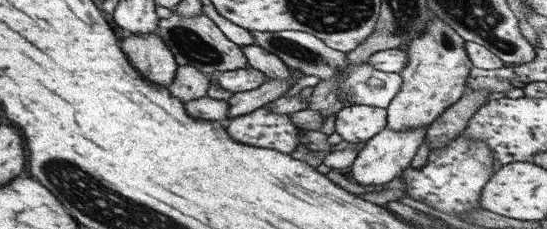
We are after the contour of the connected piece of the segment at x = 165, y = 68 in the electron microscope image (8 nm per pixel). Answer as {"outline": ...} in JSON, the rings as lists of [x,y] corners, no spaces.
{"outline":[[[157,32],[124,36],[120,42],[126,59],[153,86],[169,87],[175,78],[177,63]]]}

